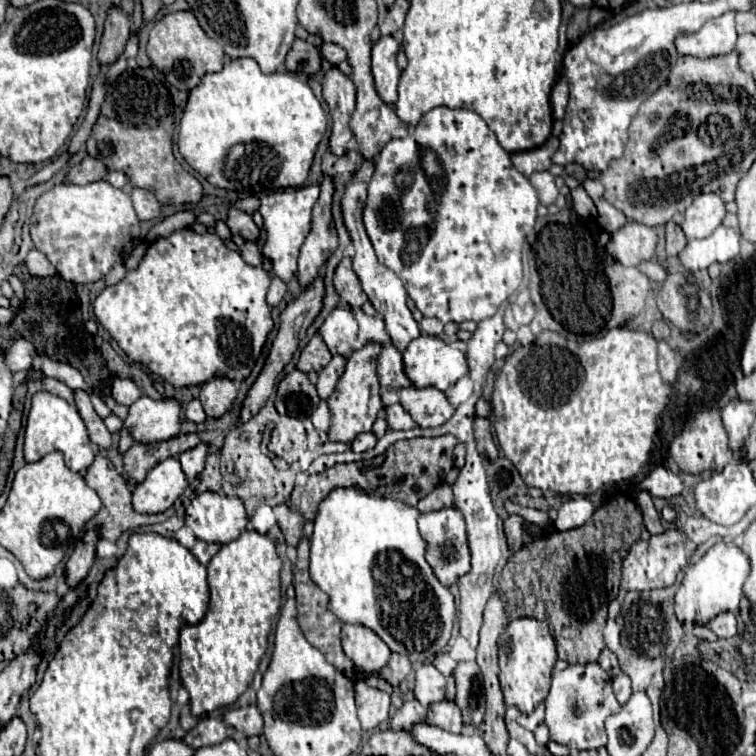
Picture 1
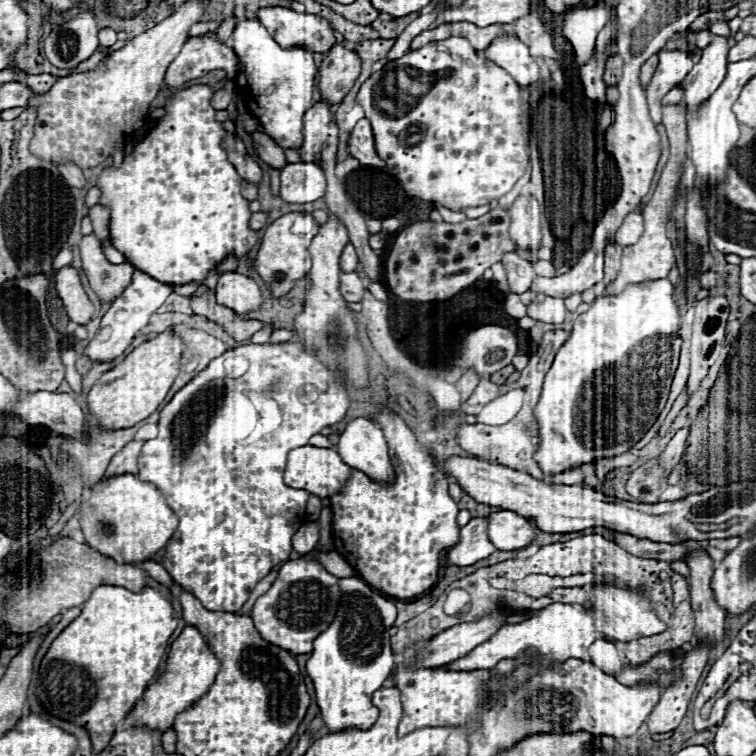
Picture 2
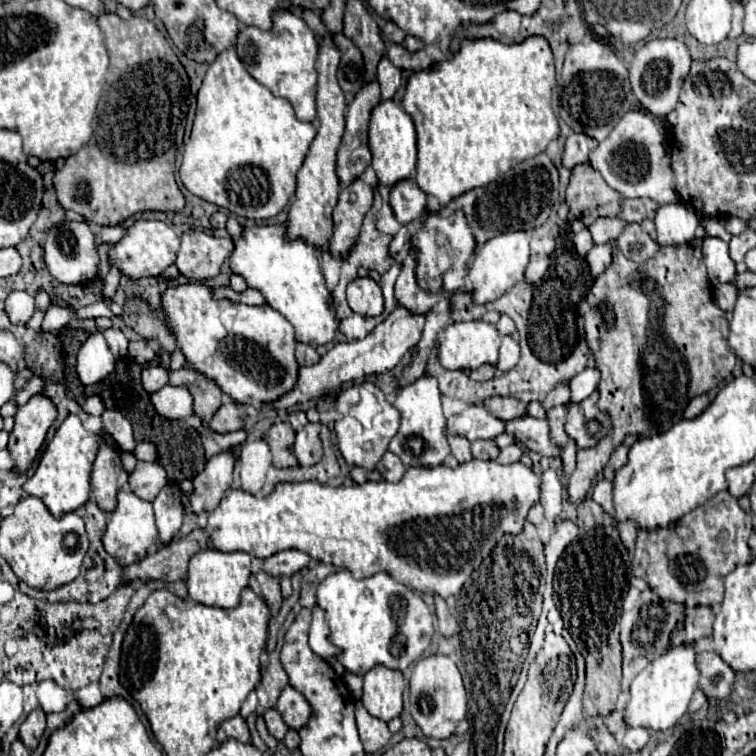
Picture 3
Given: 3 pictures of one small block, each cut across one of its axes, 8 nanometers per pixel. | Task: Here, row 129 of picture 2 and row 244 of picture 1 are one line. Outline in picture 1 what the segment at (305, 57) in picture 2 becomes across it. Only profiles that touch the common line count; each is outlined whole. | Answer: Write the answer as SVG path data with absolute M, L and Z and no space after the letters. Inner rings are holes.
M318 186L292 188L292 192L272 192L268 196L262 196L262 206L258 209L264 218L264 230L266 230L266 242L262 246L262 254L266 260L272 262L272 272L284 282L290 282L296 274L298 254L304 238L312 228L312 208L316 206L318 196L320 196Z

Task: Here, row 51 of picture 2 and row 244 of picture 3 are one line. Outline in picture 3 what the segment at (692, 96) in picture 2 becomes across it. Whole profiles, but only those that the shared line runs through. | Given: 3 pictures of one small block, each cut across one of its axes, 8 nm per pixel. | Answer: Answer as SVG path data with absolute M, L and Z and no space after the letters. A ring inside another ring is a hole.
M706 238L702 244L704 264L708 268L708 278L712 284L732 282L736 276L736 262L730 258L728 244L720 238Z

